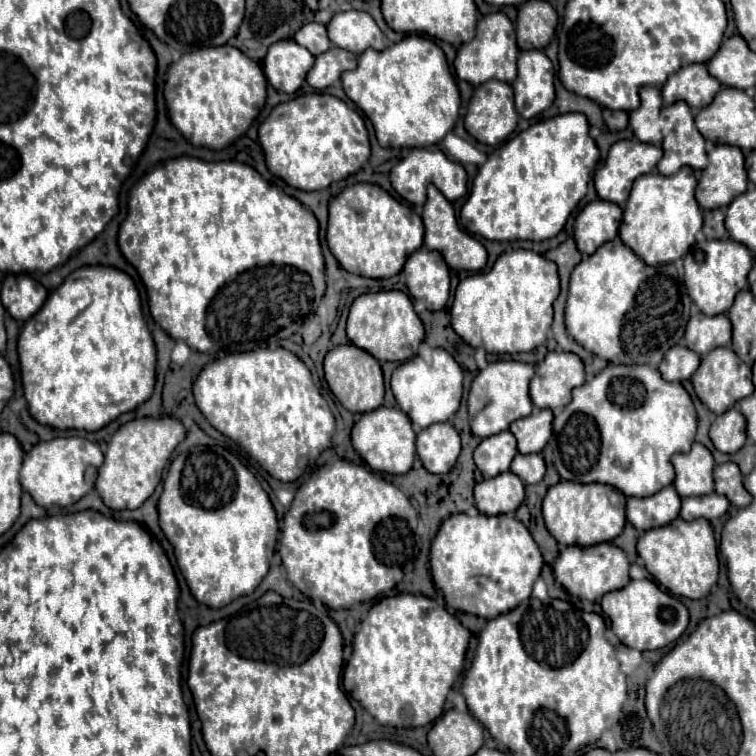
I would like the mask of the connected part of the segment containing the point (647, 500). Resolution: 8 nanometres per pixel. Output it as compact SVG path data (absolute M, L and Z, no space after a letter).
M669 485L651 497L627 499L627 521L639 531L649 531L677 519L679 507L681 497L677 495L675 487Z

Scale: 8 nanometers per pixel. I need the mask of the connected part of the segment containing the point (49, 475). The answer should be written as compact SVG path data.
M57 437L51 441L37 443L23 461L21 467L21 487L33 497L33 501L41 507L51 507L53 503L59 507L67 507L85 497L97 479L97 469L103 463L101 449L83 439L83 437Z

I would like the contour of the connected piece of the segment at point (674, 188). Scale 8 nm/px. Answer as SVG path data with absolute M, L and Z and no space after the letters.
M683 167L679 173L669 175L669 177L659 175L659 173L641 175L641 179L633 183L631 195L627 199L627 207L623 209L623 221L619 227L621 241L639 259L643 259L649 265L661 265L661 263L671 263L671 261L681 259L689 251L689 247L695 243L695 235L703 225L703 211L699 209L699 203L695 199L695 187L697 187L697 179L691 167Z

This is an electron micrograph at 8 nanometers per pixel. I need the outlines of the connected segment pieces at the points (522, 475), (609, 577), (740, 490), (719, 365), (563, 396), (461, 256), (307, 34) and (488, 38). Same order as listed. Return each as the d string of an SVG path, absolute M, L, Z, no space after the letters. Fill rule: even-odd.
M515 455L513 463L511 463L511 471L525 483L525 485L533 485L539 483L545 475L545 461L543 457L537 455Z
M599 543L593 547L565 547L553 565L553 573L569 595L595 603L605 593L617 591L629 583L629 559L613 543Z
M723 463L713 469L715 493L725 495L731 505L745 507L751 503L751 495L743 487L743 475L735 463Z
M717 347L711 353L707 353L701 359L699 369L693 373L691 377L693 389L697 393L697 397L701 399L701 403L713 411L715 415L725 413L727 409L731 409L739 399L749 397L753 393L753 381L751 381L751 367L741 363L741 359L737 359L737 355L729 349L729 347Z
M551 351L535 365L529 397L539 409L561 409L569 403L571 391L585 381L583 361L565 351Z
M429 187L427 203L423 207L421 219L423 219L423 227L425 227L425 241L423 241L423 245L427 249L439 251L443 255L443 259L449 263L451 269L479 271L479 269L485 267L485 263L487 263L487 251L485 251L485 247L475 237L471 237L469 233L463 233L459 229L451 203L435 187Z
M307 23L305 27L301 27L297 31L297 35L293 37L299 45L303 45L305 49L309 49L311 55L321 55L331 47L331 41L327 37L327 29L321 23Z
M491 13L479 19L475 39L469 43L463 43L457 49L457 59L453 67L455 67L457 77L467 81L469 85L481 85L489 79L501 79L511 85L517 75L517 55L519 55L519 47L515 41L513 23L509 21L505 13Z

